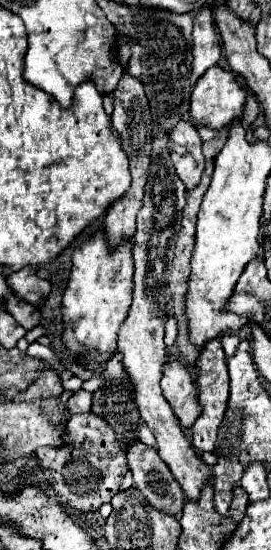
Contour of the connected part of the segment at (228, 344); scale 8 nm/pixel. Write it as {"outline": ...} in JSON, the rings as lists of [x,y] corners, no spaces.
{"outline":[[[223,334],[223,336],[221,336],[221,344],[223,344],[223,350],[225,350],[227,356],[233,356],[233,354],[235,354],[239,342],[241,342],[241,340],[239,340],[237,334]]]}

